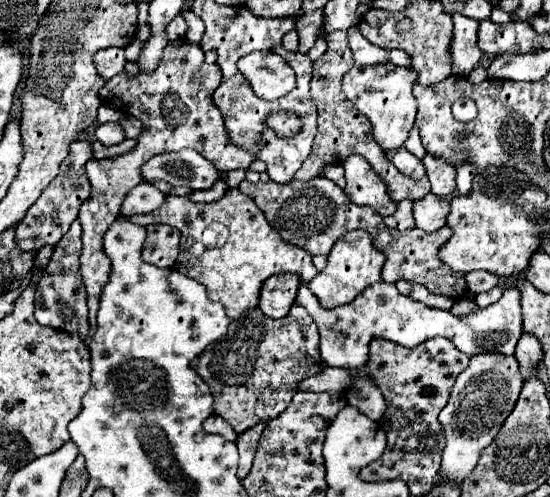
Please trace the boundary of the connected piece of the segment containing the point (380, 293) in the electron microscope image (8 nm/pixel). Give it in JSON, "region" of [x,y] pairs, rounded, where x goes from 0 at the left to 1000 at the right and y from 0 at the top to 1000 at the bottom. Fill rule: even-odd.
{"region":[[[685,567],[675,579],[667,579],[660,592],[649,596],[645,608],[631,616],[616,616],[609,624],[595,624],[576,608],[576,596],[558,579],[558,573],[547,573],[544,592],[538,598],[538,610],[547,612],[565,640],[573,644],[584,676],[584,724],[595,736],[609,740],[627,740],[642,748],[642,769],[638,781],[653,793],[653,801],[638,801],[635,813],[653,821],[664,837],[675,845],[693,845],[700,829],[700,801],[693,785],[682,777],[678,761],[671,761],[660,748],[660,736],[671,728],[671,692],[678,680],[696,680],[722,688],[729,696],[758,696],[769,684],[805,676],[816,680],[831,704],[845,708],[849,716],[864,716],[875,708],[911,708],[918,716],[929,716],[936,708],[936,696],[951,672],[951,648],[947,648],[947,588],[940,579],[922,579],[911,596],[907,608],[856,628],[849,636],[824,636],[820,628],[780,620],[765,608],[747,604],[744,596],[733,596],[722,588],[718,571],[707,567]]]}

